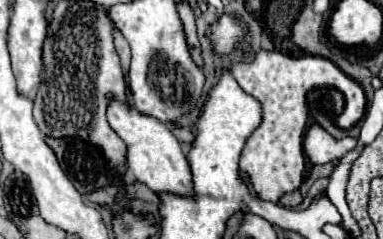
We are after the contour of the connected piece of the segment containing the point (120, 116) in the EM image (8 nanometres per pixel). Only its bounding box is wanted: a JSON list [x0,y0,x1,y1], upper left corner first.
[106,101,196,199]

